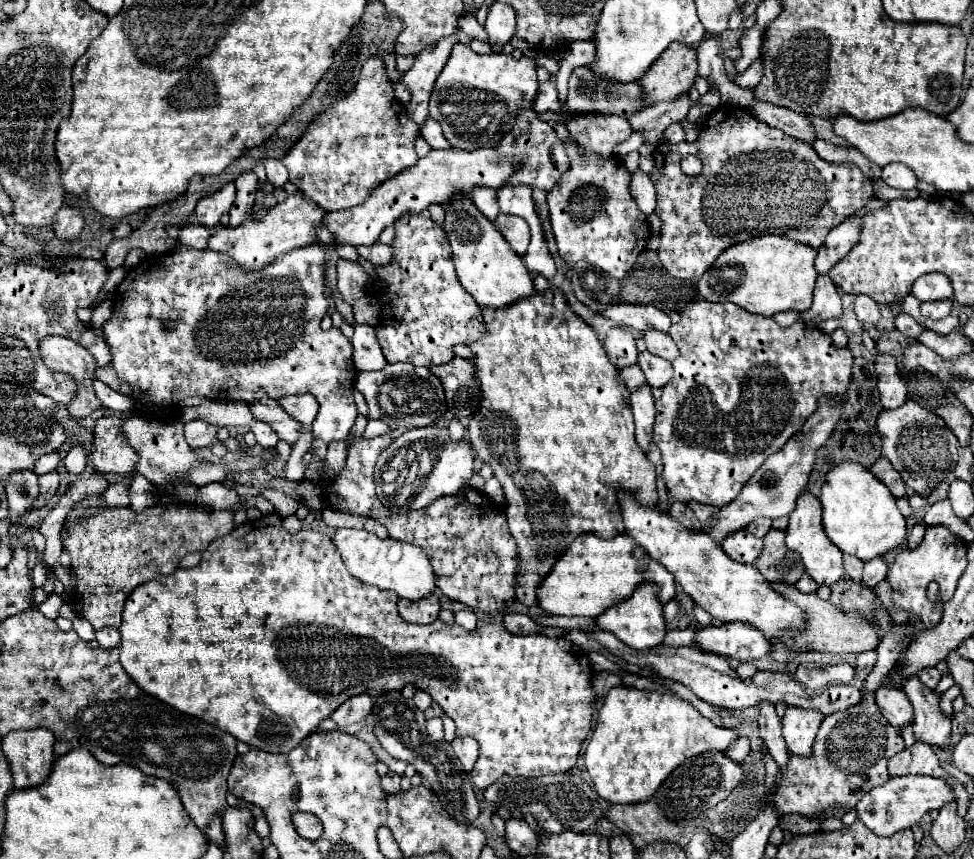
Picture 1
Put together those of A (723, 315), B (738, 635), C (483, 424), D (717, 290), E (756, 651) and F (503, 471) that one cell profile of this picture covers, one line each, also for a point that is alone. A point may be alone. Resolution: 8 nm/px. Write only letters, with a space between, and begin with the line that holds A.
A
B E
C F
D

